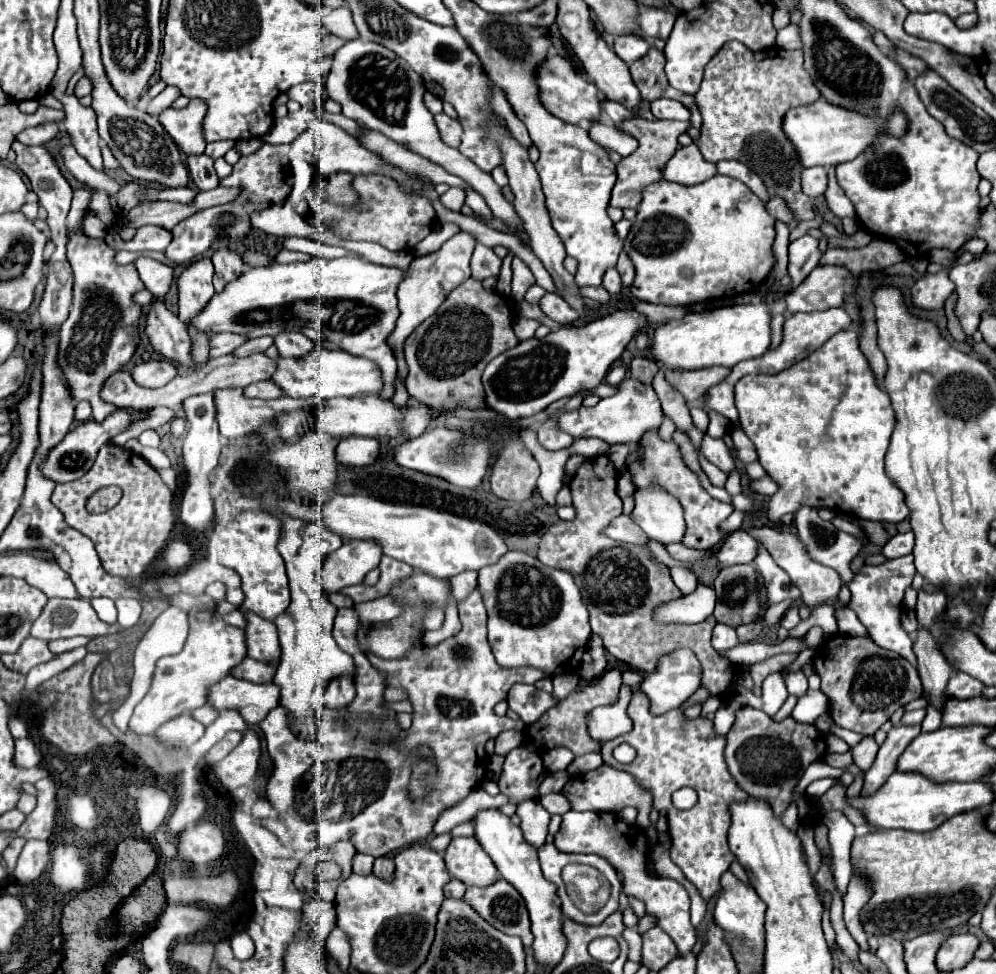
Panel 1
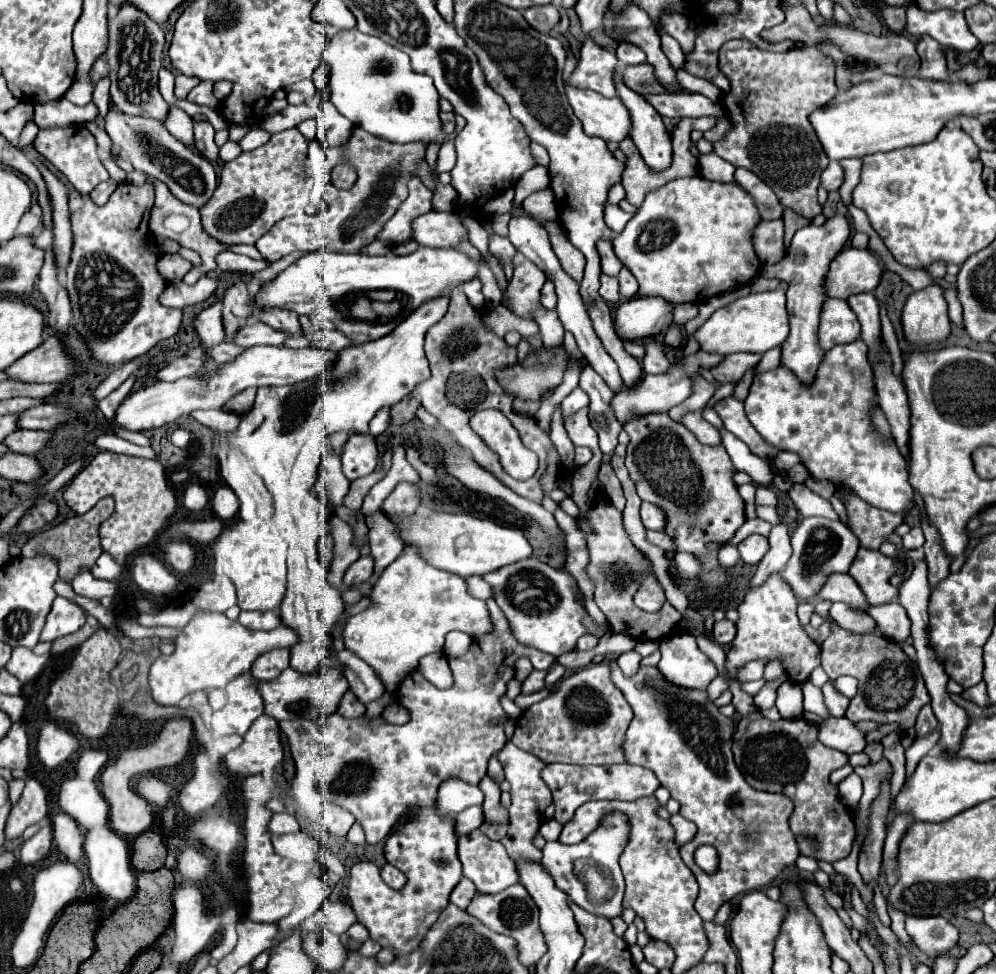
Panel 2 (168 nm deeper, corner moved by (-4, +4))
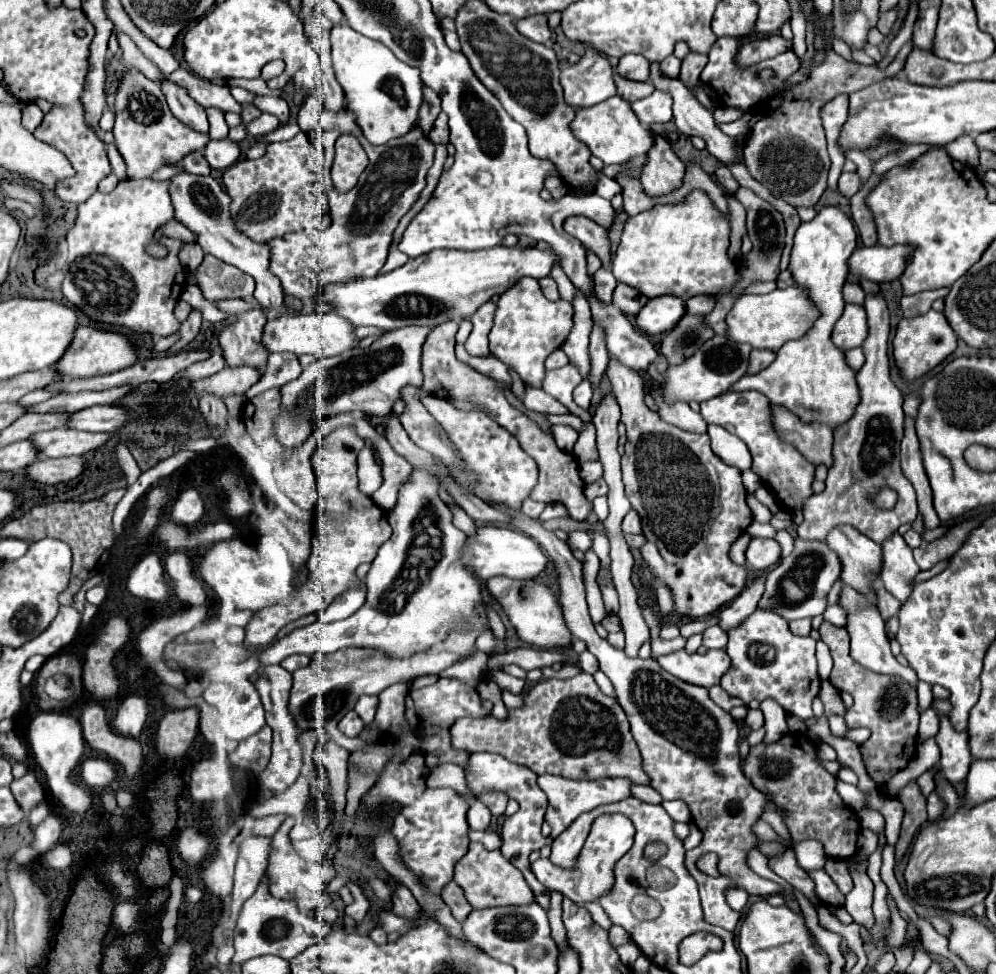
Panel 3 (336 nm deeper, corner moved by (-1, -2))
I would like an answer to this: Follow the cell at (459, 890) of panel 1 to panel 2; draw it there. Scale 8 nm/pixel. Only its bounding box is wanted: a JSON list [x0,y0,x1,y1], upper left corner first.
[450,878,476,910]

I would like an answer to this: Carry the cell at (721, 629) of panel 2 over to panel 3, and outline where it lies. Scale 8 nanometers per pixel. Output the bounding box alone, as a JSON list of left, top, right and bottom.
[703,626,727,648]

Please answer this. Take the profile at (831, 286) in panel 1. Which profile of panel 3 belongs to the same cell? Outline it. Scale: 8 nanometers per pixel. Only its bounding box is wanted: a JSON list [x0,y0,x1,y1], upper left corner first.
[849,246,911,282]

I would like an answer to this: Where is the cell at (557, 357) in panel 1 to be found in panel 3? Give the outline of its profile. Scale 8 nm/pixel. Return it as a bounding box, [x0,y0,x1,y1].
[633,296,685,336]

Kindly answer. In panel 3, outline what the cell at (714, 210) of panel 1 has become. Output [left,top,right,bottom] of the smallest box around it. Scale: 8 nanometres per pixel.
[613,190,741,300]

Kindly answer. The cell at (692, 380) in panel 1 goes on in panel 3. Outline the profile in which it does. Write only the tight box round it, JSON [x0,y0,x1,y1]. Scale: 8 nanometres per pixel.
[747,350,775,374]

